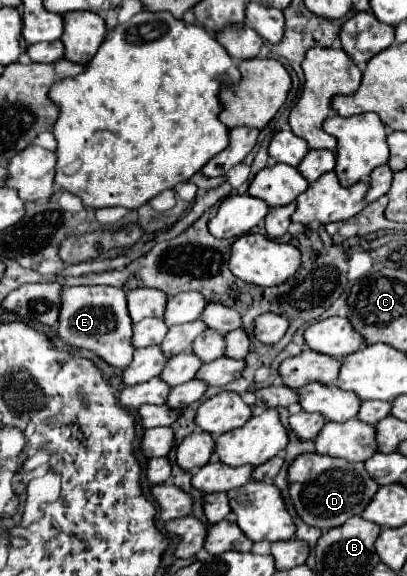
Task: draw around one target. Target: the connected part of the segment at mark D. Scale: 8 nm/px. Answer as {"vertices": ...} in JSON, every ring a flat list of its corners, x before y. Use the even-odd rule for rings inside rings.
{"vertices":[[319,453,299,455,289,467,289,493,301,519,313,527,329,531,343,525,353,515,361,515,367,503,375,497,379,485,367,475,363,463,351,463]]}

